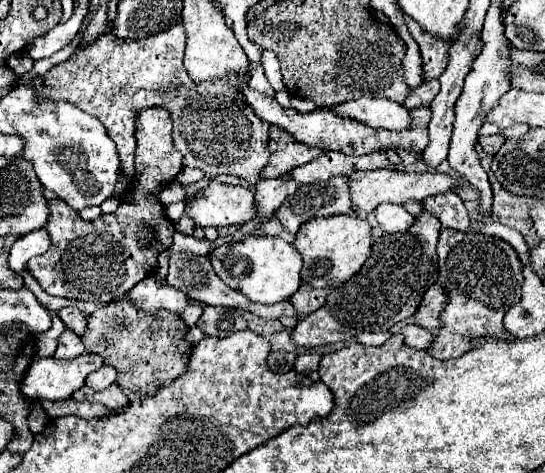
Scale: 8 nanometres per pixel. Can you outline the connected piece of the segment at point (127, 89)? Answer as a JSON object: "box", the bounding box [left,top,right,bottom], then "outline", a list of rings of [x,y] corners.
{"box":[34,24,270,186],"outline":[[[182,24],[144,40],[120,40],[106,32],[94,44],[76,50],[74,56],[44,76],[36,76],[34,84],[42,98],[68,100],[104,124],[118,148],[122,174],[126,178],[134,174],[134,116],[144,108],[164,106],[172,116],[172,138],[184,156],[184,166],[200,168],[206,176],[232,174],[256,186],[270,158],[266,148],[270,124],[262,122],[250,106],[244,104],[238,82],[232,82],[232,76],[226,78],[226,82],[212,80],[194,84],[182,64],[184,42],[186,34]]]}

